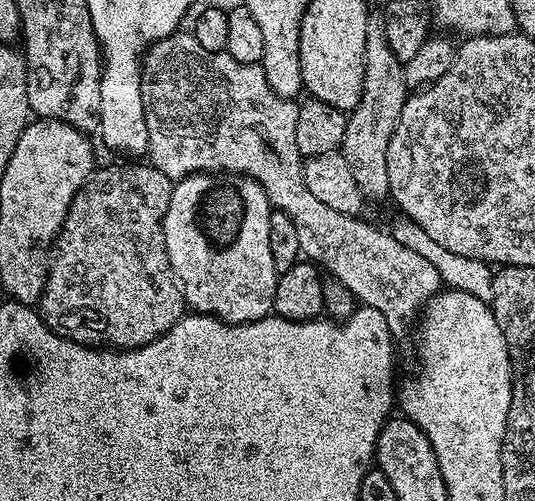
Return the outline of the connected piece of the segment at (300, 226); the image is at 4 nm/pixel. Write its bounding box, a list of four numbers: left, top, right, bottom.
[140,31,442,343]

